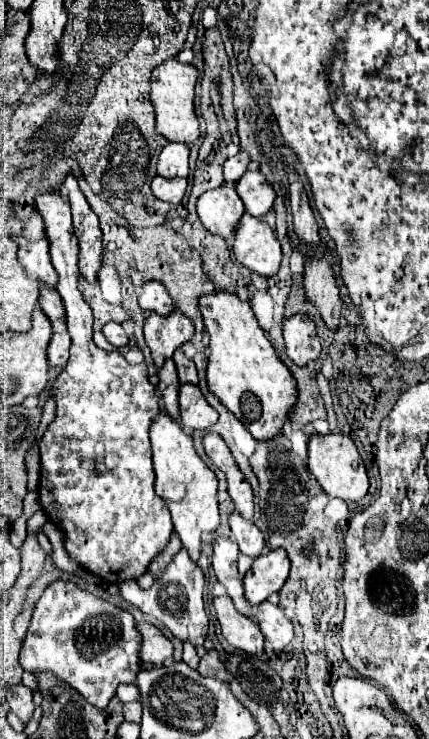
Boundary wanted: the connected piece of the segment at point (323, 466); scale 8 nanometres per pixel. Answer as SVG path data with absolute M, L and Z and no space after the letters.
M341 433L331 435L313 435L309 439L309 471L315 475L317 483L329 497L339 497L343 501L361 501L369 489L369 477L365 463L351 437Z

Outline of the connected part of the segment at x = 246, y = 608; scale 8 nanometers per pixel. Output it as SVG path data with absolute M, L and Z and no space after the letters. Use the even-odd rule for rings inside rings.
M217 537L213 543L213 571L217 581L227 589L229 597L233 599L235 607L239 613L245 617L251 617L251 605L245 599L245 589L243 589L243 579L237 573L237 543L225 537Z

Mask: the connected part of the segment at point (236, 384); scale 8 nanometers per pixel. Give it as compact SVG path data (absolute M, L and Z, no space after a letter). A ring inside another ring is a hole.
M213 293L199 299L199 309L209 331L209 391L249 429L255 441L269 441L283 433L283 425L297 403L297 383L277 357L249 303L231 293Z

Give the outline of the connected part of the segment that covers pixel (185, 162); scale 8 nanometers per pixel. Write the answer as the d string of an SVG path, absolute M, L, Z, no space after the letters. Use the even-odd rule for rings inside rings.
M167 143L157 161L157 175L187 177L187 173L189 173L189 147L185 143Z

